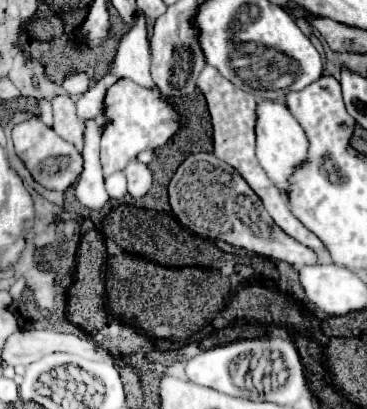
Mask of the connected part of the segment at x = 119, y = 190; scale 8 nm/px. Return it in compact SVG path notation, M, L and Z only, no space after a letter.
M115 172L105 180L105 188L113 200L121 200L127 194L127 180L123 172Z

